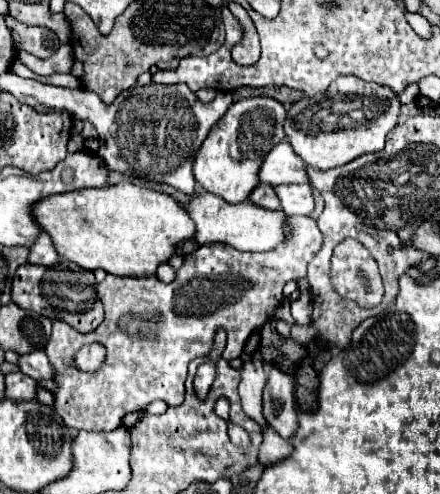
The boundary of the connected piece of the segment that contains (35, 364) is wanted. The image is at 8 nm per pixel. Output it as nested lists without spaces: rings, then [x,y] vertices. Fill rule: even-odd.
[[[42,350],[22,354],[18,360],[18,368],[20,368],[20,372],[24,372],[26,376],[30,376],[34,380],[50,380],[52,378],[50,362]]]

